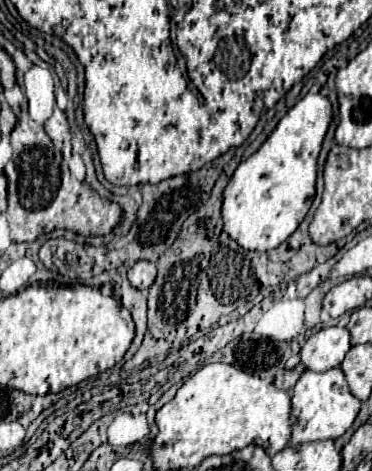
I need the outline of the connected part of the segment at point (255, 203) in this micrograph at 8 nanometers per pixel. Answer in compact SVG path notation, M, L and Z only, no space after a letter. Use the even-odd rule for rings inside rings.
M307 94L279 120L279 124L263 142L263 146L237 166L235 174L231 176L229 184L223 190L223 222L225 222L225 232L241 248L259 250L259 252L273 250L297 230L299 222L305 218L315 196L317 156L323 144L323 136L331 124L331 118L333 118L331 102L321 94Z

